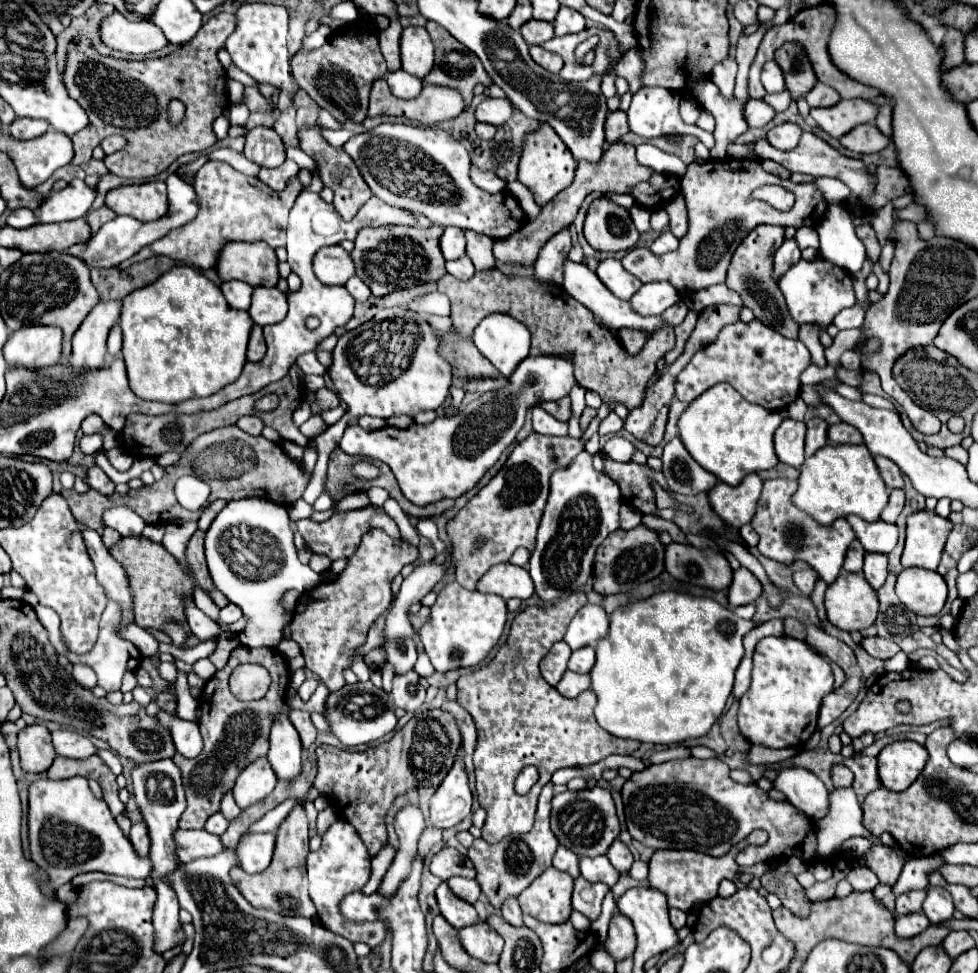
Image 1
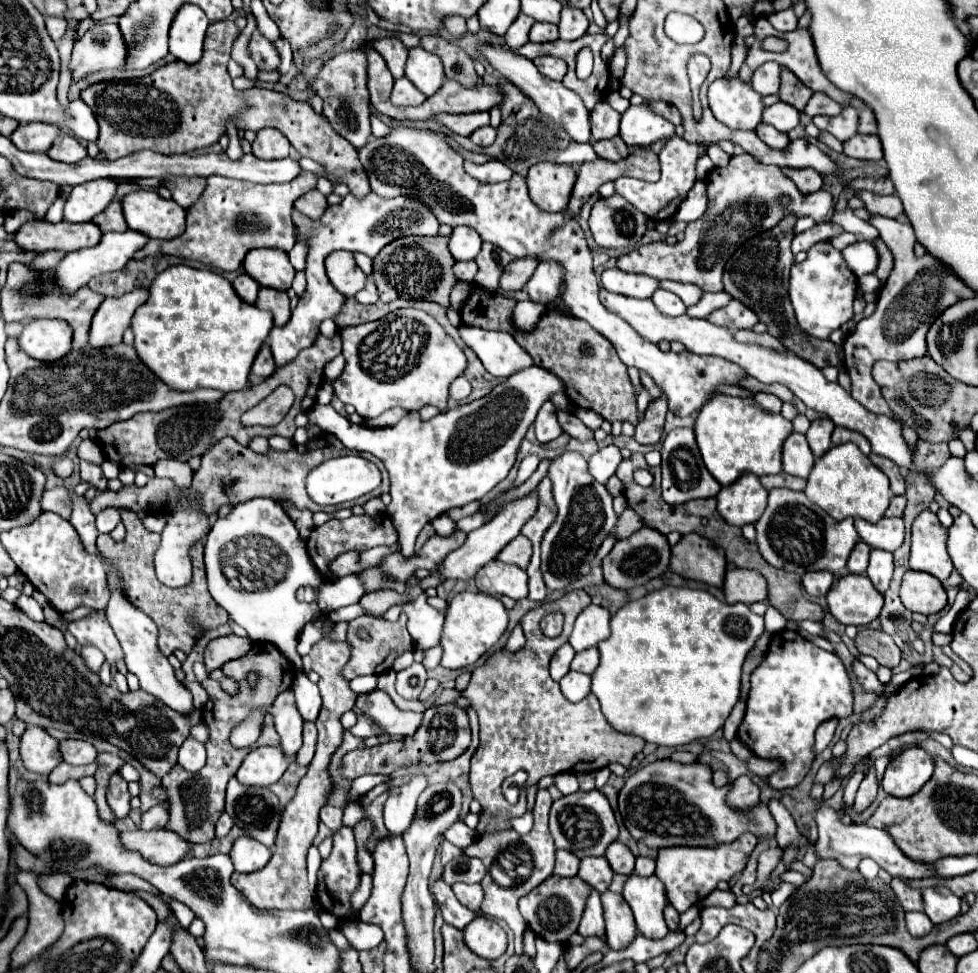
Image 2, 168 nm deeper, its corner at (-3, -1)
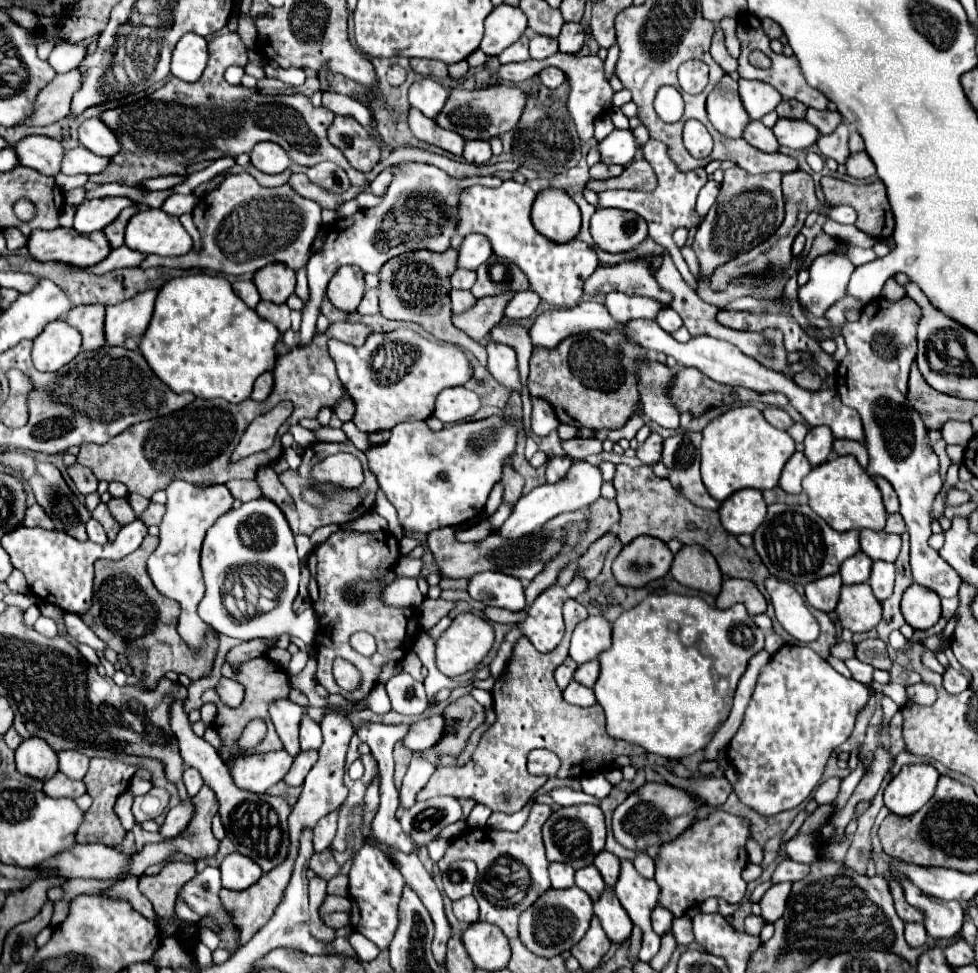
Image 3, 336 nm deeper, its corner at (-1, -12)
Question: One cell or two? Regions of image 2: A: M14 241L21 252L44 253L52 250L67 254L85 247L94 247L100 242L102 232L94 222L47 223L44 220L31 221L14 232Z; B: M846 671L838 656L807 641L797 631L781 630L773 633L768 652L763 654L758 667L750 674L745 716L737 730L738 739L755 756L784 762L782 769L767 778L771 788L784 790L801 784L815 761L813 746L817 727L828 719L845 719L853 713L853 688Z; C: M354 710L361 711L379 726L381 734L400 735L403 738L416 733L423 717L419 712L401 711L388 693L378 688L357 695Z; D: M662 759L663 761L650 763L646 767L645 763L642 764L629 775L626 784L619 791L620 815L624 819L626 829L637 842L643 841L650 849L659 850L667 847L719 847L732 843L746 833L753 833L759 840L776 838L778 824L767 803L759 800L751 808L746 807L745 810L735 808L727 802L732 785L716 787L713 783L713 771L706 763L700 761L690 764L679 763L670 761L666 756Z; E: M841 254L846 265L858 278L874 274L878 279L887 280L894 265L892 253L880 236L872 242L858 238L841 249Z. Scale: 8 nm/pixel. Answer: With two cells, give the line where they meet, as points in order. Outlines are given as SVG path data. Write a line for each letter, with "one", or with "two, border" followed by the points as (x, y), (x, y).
A: one
B: one
C: one
D: one
E: two, border (870, 243), (873, 245), (878, 257), (877, 264), (873, 270), (874, 273)

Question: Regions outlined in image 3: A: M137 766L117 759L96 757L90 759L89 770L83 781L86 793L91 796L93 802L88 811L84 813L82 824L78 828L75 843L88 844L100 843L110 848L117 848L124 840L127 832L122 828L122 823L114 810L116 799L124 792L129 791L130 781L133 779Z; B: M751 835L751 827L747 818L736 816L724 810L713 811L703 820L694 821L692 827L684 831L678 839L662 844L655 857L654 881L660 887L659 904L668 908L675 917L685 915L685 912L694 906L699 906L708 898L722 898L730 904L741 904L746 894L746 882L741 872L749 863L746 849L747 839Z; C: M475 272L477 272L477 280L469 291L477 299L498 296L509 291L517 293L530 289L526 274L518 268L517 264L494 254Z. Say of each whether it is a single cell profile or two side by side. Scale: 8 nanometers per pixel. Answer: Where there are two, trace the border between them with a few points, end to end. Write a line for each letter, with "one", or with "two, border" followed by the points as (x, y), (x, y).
A: one
B: one
C: one

